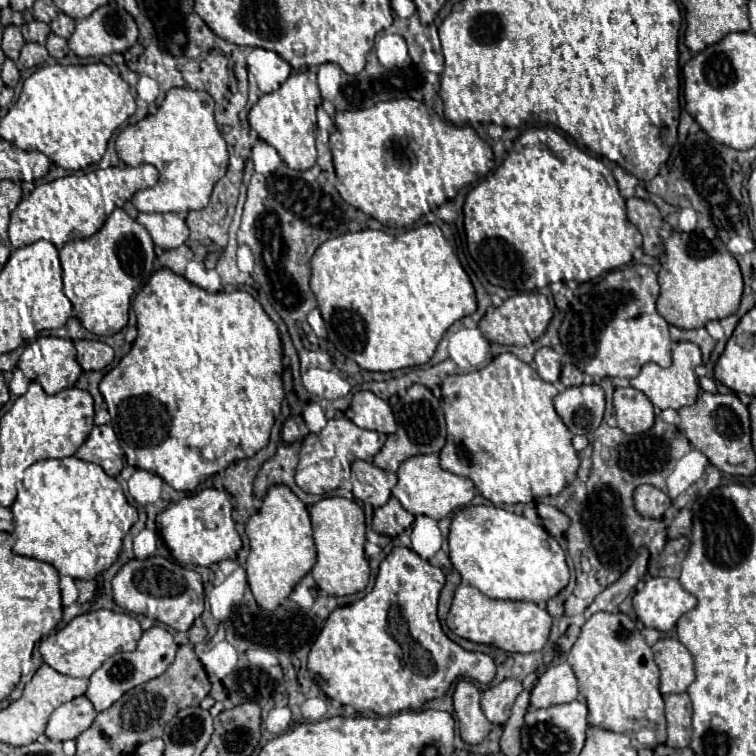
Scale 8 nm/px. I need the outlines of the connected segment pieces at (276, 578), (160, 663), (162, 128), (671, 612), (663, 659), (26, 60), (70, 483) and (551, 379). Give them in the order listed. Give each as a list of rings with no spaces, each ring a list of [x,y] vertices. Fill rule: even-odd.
[[[272,485],[262,499],[262,507],[248,519],[246,535],[250,539],[250,555],[246,561],[248,585],[258,605],[272,611],[288,599],[290,591],[306,573],[310,573],[316,561],[308,507],[288,485]]]
[[[154,625],[150,627],[148,631],[142,633],[140,641],[138,641],[138,647],[130,653],[116,653],[112,657],[108,657],[100,669],[96,669],[90,677],[90,685],[88,685],[88,691],[86,691],[86,697],[92,701],[94,709],[96,711],[104,711],[108,709],[112,703],[116,703],[126,691],[134,689],[136,685],[142,685],[142,683],[148,683],[150,679],[162,675],[168,665],[172,665],[174,661],[174,655],[176,655],[176,641],[174,637],[170,635],[168,629],[160,627],[160,625]]]
[[[190,87],[170,89],[154,115],[122,129],[116,151],[126,165],[150,163],[160,171],[154,187],[136,191],[130,199],[142,213],[188,213],[206,207],[216,181],[228,169],[228,149],[214,121],[214,99]]]
[[[650,577],[634,595],[634,611],[644,627],[672,631],[680,615],[696,607],[696,597],[684,591],[678,579]]]
[[[660,639],[652,647],[660,667],[660,693],[682,693],[694,681],[694,659],[678,639]]]
[[[26,43],[20,51],[20,56],[16,61],[16,65],[20,71],[24,69],[38,67],[48,59],[48,51],[44,45],[40,43]]]
[[[76,457],[44,459],[30,465],[24,471],[24,479],[12,505],[12,513],[16,525],[12,531],[14,553],[46,561],[54,565],[60,575],[70,575],[74,579],[94,579],[98,573],[106,571],[118,559],[124,535],[138,521],[136,507],[130,505],[124,497],[120,483],[110,477],[100,465]]]
[[[542,347],[536,351],[534,355],[534,363],[536,363],[536,371],[538,375],[548,381],[548,383],[558,383],[560,379],[560,371],[562,371],[562,363],[560,363],[560,355],[552,349],[552,347]]]

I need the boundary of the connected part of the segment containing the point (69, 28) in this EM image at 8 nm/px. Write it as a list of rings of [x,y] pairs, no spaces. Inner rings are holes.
[[[60,11],[60,13],[56,15],[56,19],[52,19],[50,29],[52,29],[52,33],[56,33],[58,37],[68,39],[68,37],[72,35],[72,31],[74,31],[74,25],[76,25],[76,21],[74,21],[72,17],[68,17],[68,15],[64,15],[64,13]]]

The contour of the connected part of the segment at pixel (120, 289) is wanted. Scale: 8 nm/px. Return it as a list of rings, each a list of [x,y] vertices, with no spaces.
[[[114,209],[98,233],[66,243],[60,249],[60,263],[64,271],[64,295],[72,303],[72,317],[90,333],[108,337],[126,327],[130,299],[154,271],[154,243],[136,219],[130,219],[124,209]]]

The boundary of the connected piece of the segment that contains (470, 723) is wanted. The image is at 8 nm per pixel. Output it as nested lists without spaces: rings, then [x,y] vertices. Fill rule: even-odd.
[[[458,681],[454,689],[454,711],[460,721],[460,735],[466,743],[480,743],[492,729],[492,723],[480,709],[480,691],[470,681]]]

